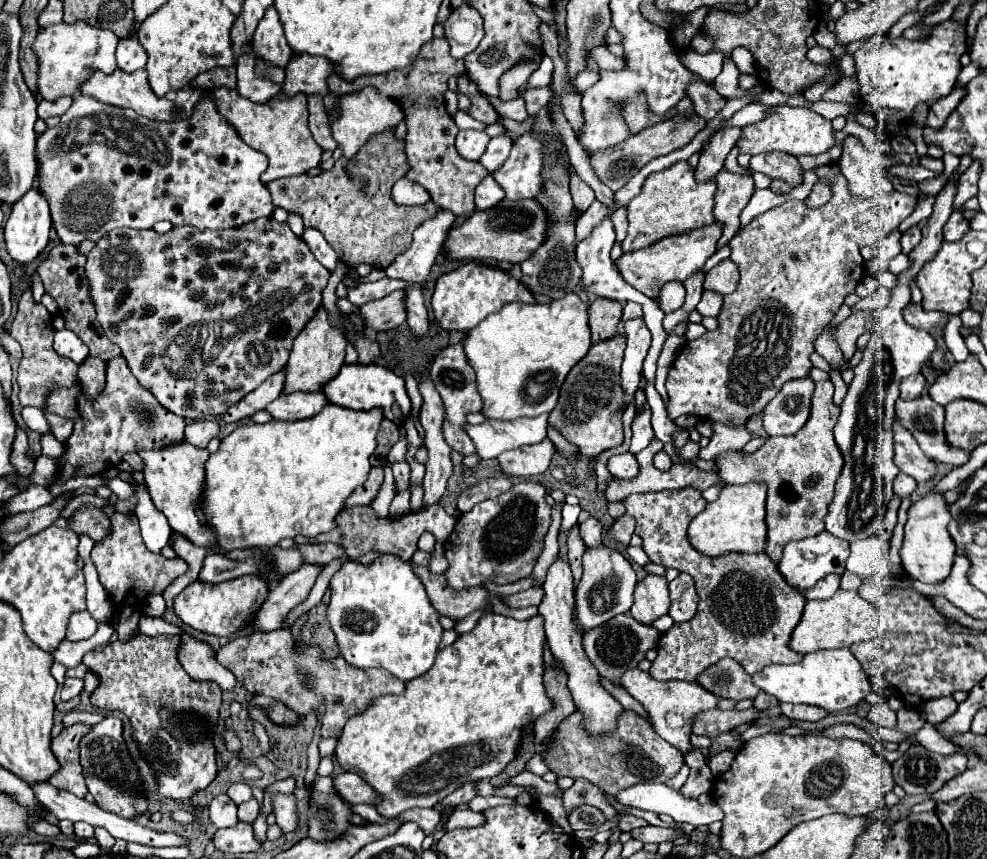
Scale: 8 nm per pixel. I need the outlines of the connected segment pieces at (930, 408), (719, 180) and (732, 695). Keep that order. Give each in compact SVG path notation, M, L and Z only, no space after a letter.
M922 394L922 398L914 400L896 400L896 418L900 424L912 432L912 436L918 440L920 448L934 458L936 462L952 464L954 468L968 462L970 454L964 450L956 450L946 444L944 438L944 408L928 394Z
M722 168L716 176L716 206L714 216L716 220L724 222L722 238L718 240L718 248L728 244L732 236L740 228L740 212L750 202L750 196L754 194L754 180L750 174L736 174Z
M722 658L716 664L708 666L696 682L706 688L708 692L720 696L720 698L730 698L730 700L744 700L744 698L756 698L760 690L752 686L750 674L746 674L740 664L732 658Z

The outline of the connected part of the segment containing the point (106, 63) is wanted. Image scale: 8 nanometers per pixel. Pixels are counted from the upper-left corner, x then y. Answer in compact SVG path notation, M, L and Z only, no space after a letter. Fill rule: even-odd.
M60 22L40 28L36 42L32 44L32 52L38 60L38 96L42 100L74 96L76 92L80 92L80 86L92 76L92 72L102 70L104 74L112 74L116 70L116 44L118 38L112 32L94 28L86 22Z

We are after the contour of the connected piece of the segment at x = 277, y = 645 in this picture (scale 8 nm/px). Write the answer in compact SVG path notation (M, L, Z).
M290 630L254 632L250 636L234 638L218 650L216 660L228 668L250 694L264 694L280 700L300 716L312 712L318 714L320 704L324 704L326 712L320 718L322 738L338 738L346 720L360 714L370 700L384 694L404 692L404 682L388 674L384 668L356 668L344 662L340 654L334 660L324 660L318 646L298 644Z

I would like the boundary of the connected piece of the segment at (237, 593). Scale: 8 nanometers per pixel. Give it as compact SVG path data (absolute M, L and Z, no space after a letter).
M240 576L222 584L194 582L174 598L172 608L176 616L184 624L192 626L194 630L200 630L204 634L214 634L214 636L230 636L254 622L260 606L266 602L266 596L268 596L266 580L256 576Z

